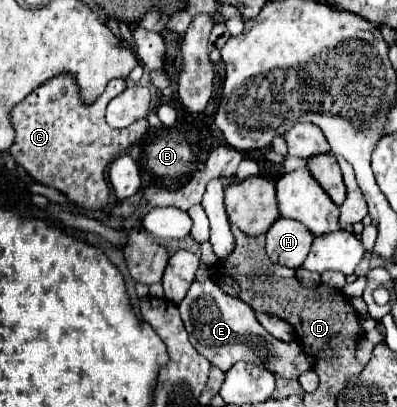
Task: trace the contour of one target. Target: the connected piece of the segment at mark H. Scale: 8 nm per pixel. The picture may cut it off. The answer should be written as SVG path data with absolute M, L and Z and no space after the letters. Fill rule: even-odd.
M279 217L267 231L267 255L285 267L301 267L313 243L313 233L295 219Z

